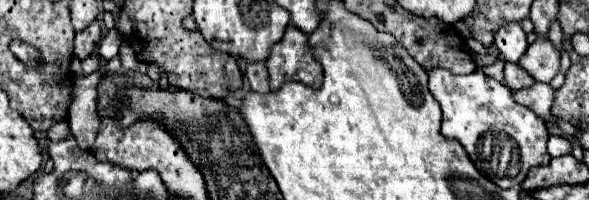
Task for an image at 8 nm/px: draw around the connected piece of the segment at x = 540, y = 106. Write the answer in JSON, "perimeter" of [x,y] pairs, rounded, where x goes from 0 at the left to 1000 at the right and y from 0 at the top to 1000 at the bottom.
{"perimeter":[[[907,410],[903,430],[896,440],[886,440],[886,450],[876,450],[869,460],[873,500],[900,550],[907,550],[917,590],[934,590],[937,500],[941,500],[941,450],[934,440],[934,420],[917,420],[917,410]]]}

